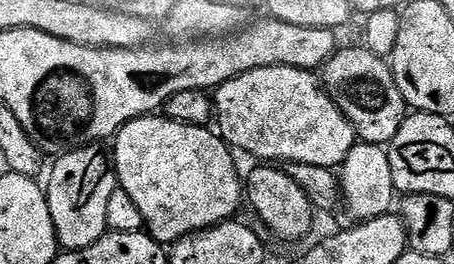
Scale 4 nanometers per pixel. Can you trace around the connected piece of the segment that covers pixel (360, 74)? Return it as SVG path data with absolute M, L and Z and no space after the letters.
M362 45L336 50L321 69L321 86L341 114L351 123L356 136L365 143L386 145L401 129L405 104L397 89L386 58L373 54Z

